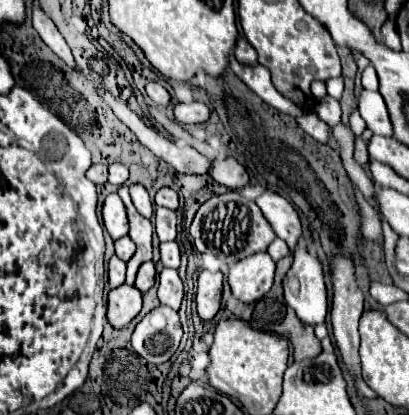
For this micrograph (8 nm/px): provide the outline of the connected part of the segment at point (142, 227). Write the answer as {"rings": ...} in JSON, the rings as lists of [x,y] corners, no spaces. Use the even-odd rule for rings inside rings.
{"rings":[[[123,184],[119,190],[119,196],[127,208],[127,216],[129,216],[129,236],[131,240],[137,244],[137,252],[133,254],[133,258],[127,262],[127,284],[133,284],[135,282],[135,274],[139,270],[139,266],[147,260],[153,258],[153,248],[151,248],[151,236],[153,236],[153,224],[151,220],[143,218],[137,208],[133,206],[131,202],[131,196],[129,196],[129,186]]]}

